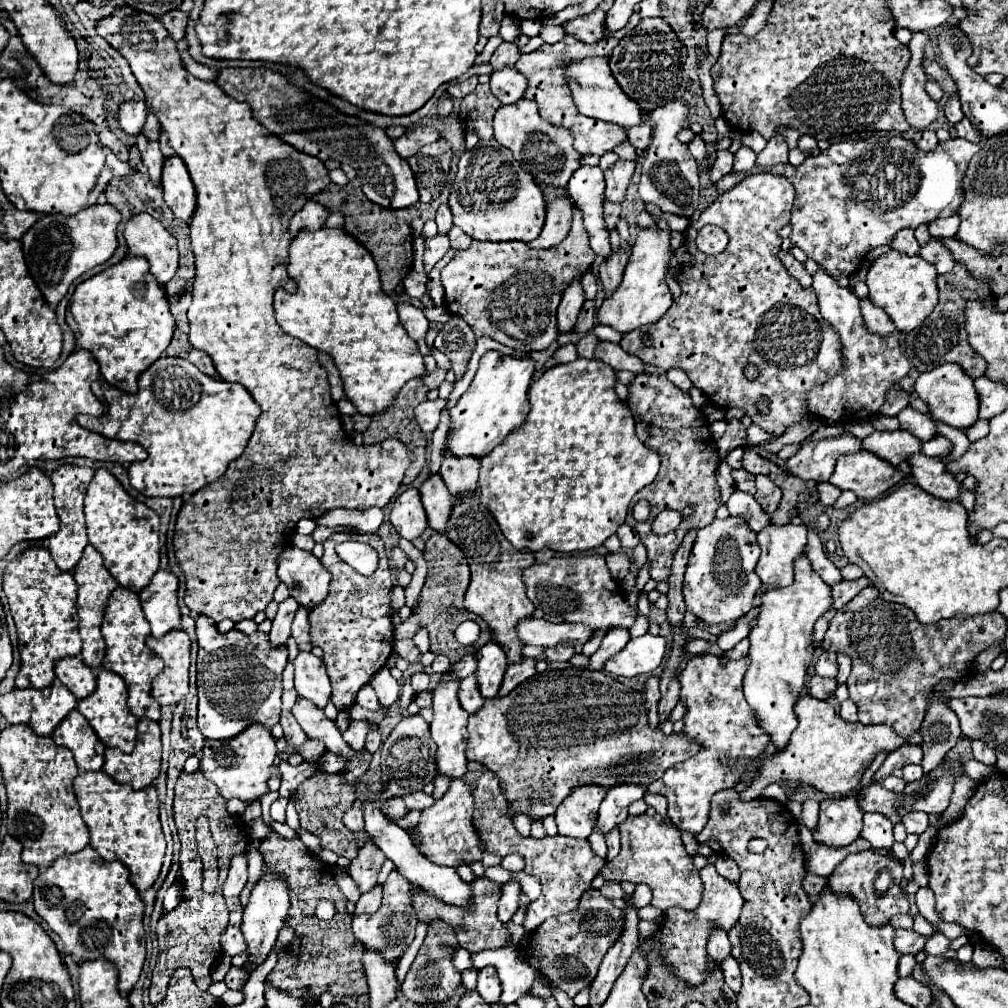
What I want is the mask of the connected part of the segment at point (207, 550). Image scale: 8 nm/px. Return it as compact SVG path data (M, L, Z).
M128 5L116 7L110 17L104 17L104 19L100 19L96 23L96 33L102 35L128 61L136 81L140 83L142 91L146 93L146 103L150 105L148 107L150 113L154 113L158 117L158 121L162 125L162 131L168 135L168 145L184 161L184 165L188 167L188 173L192 177L192 183L196 187L196 211L194 211L194 215L190 219L190 237L192 237L192 249L194 249L194 257L196 257L196 277L194 277L194 289L192 289L192 305L188 309L188 321L190 321L188 339L190 339L192 347L202 349L202 351L206 351L212 357L220 379L226 379L226 381L232 381L232 383L242 383L248 389L248 393L254 397L254 401L260 405L260 409L262 409L260 417L256 419L256 429L254 429L254 433L252 433L244 453L228 465L228 469L224 471L224 475L220 479L216 479L214 483L206 485L202 491L194 493L190 497L190 501L186 501L182 505L182 509L178 513L178 521L176 521L176 535L174 535L176 559L178 559L178 565L180 565L180 569L182 569L182 573L186 577L186 597L184 597L184 603L188 605L188 609L194 611L194 613L206 613L214 621L222 621L222 619L228 617L234 623L238 623L242 619L252 619L258 611L264 611L266 605L272 601L272 593L274 593L274 589L280 583L278 575L276 575L276 555L280 551L278 549L280 539L286 539L290 533L294 533L296 523L302 517L320 517L328 509L334 509L334 507L348 507L348 509L384 507L396 495L398 487L402 485L404 471L410 465L408 449L398 439L386 439L386 441L382 441L380 445L374 445L374 447L354 445L354 441L348 439L344 429L342 429L342 417L340 417L340 411L338 411L338 407L334 405L334 401L330 397L328 379L326 379L328 375L326 375L326 370L316 359L316 349L306 345L306 343L302 343L302 341L298 341L296 337L284 333L276 325L276 319L274 319L274 309L272 309L274 289L284 287L290 293L294 293L294 289L296 289L294 283L290 281L290 275L288 275L288 269L286 269L288 267L288 247L290 247L290 241L292 241L292 235L288 233L288 223L290 223L290 217L306 203L306 199L310 195L316 195L324 187L328 187L330 179L328 179L328 169L324 167L324 163L320 159L316 159L316 157L310 157L310 155L304 155L304 153L296 151L292 145L288 145L282 139L270 135L266 131L266 127L252 117L250 105L238 103L236 99L226 95L216 83L202 81L202 79L196 79L194 75L190 75L186 71L186 67L182 65L182 59L180 59L180 53L176 49L174 39L170 37L170 33L166 33L166 29L164 29L164 25L162 25L162 21L158 17L154 17L150 13L134 11Z

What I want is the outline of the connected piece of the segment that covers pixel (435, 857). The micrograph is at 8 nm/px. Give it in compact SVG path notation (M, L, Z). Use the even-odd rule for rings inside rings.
M456 777L450 781L448 791L434 801L432 807L422 811L422 817L416 825L416 833L422 839L420 853L426 855L436 865L458 867L460 863L480 861L482 853L478 849L478 835L472 827L472 811L474 811L474 787L464 777Z

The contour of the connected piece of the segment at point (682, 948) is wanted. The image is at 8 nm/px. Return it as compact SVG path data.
M706 865L704 869L700 869L700 879L704 883L702 903L691 912L684 909L668 909L660 927L660 939L664 943L664 961L670 963L674 967L674 975L678 975L680 981L688 985L700 985L704 981L708 931L712 927L722 927L728 931L734 925L734 921L738 921L744 903L738 883L718 875L714 865Z

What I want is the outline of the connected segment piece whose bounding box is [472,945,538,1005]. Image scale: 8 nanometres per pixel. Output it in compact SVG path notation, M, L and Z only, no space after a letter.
M516 945L472 953L472 963L490 963L496 967L498 975L504 975L500 1001L506 1005L516 1003L520 997L528 995L538 975L534 969L530 969L530 965L526 965L526 961L522 961L522 955L518 953Z

